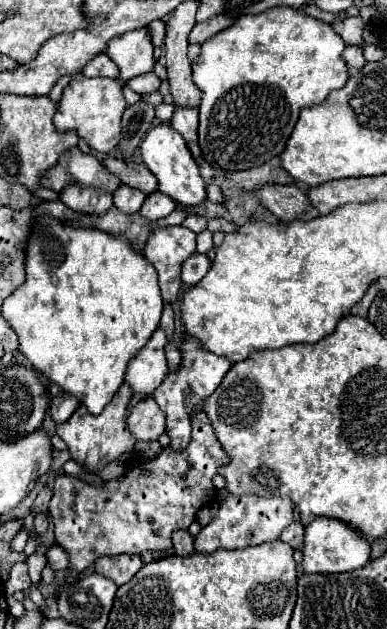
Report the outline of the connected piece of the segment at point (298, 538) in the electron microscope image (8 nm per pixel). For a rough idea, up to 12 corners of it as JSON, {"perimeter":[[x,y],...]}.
{"perimeter":[[290,524],[282,532],[280,540],[294,550],[304,546],[304,526]]}

